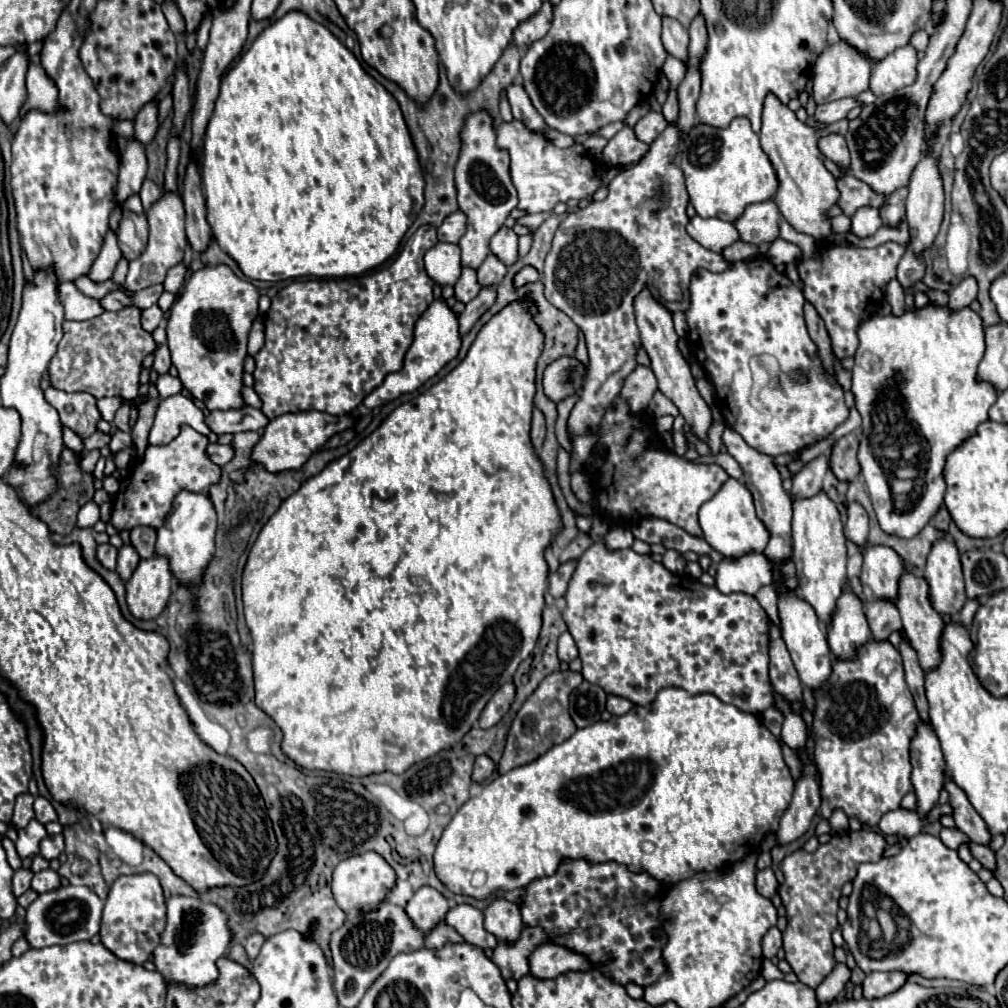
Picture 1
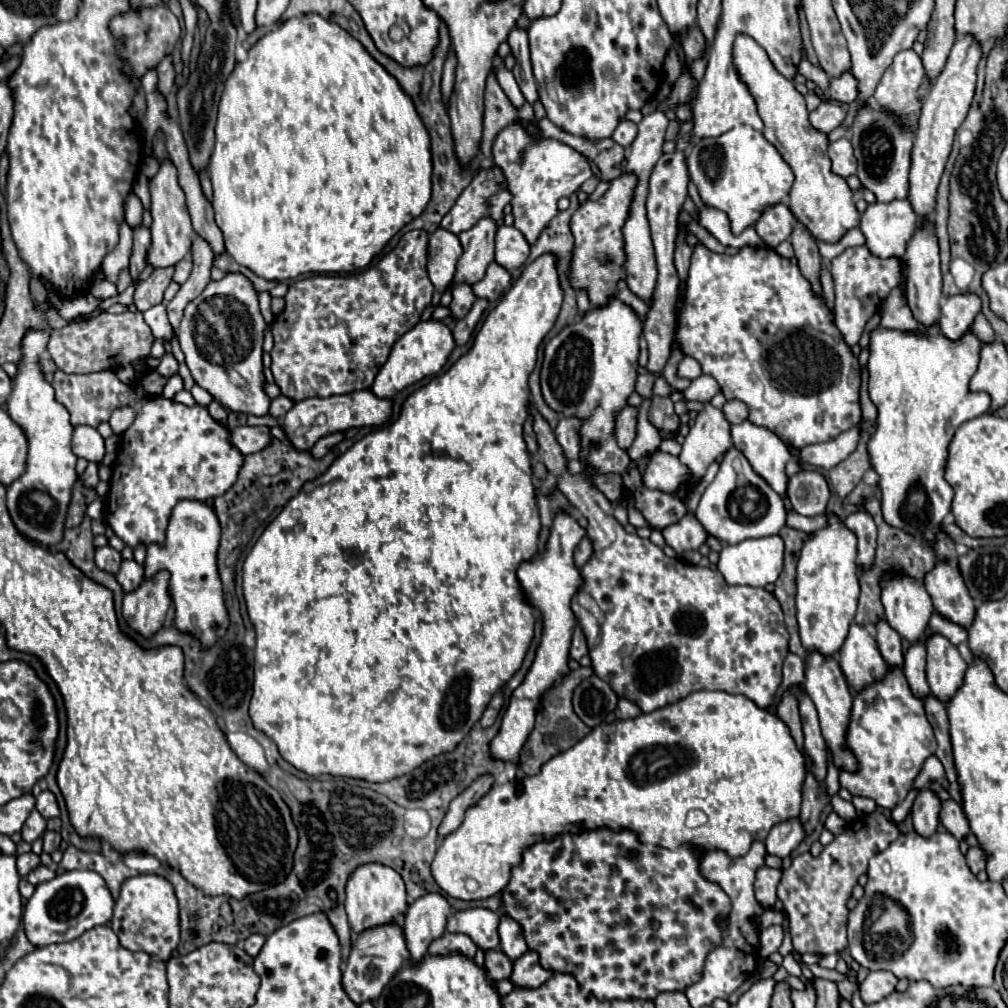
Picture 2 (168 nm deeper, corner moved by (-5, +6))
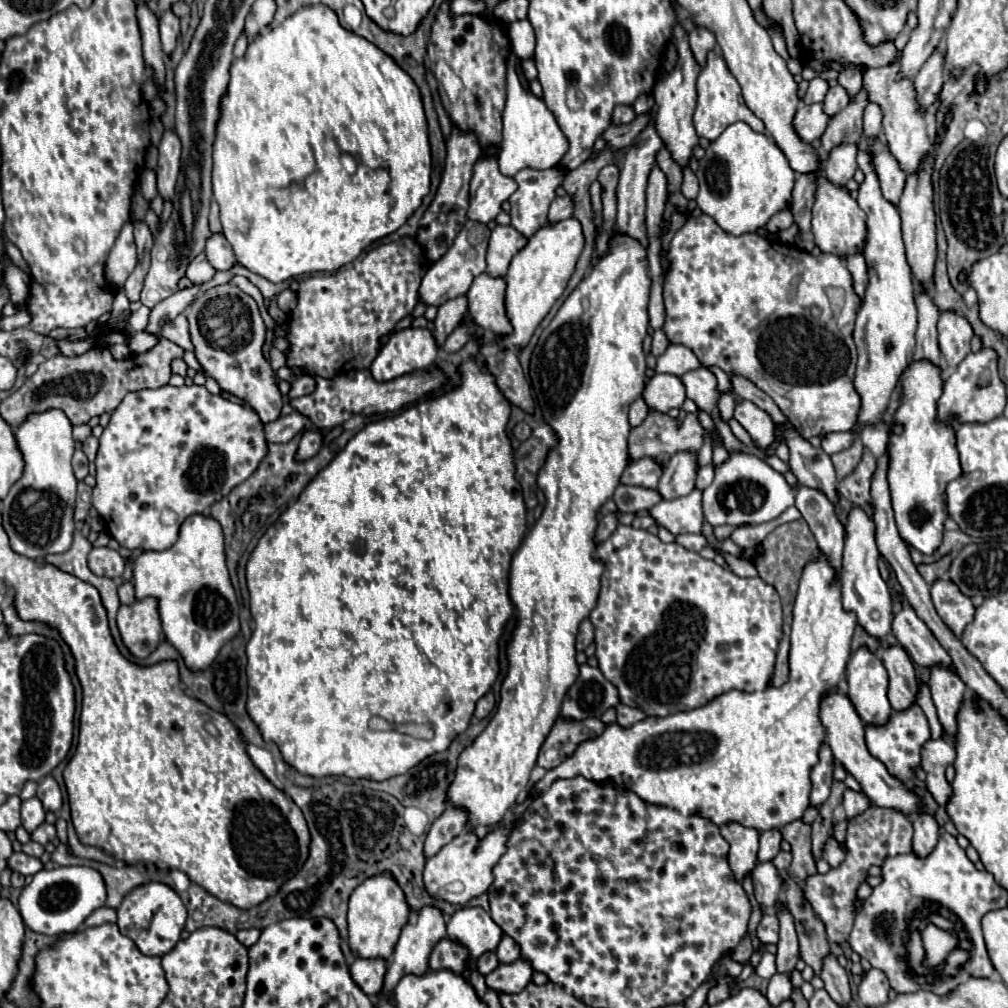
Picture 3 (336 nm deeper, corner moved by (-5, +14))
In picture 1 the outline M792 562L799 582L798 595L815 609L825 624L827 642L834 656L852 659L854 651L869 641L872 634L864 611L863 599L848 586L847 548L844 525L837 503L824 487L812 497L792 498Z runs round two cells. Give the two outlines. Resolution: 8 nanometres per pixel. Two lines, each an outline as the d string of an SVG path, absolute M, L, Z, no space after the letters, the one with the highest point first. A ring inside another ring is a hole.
M824 487L812 497L792 498L792 562L799 582L798 595L815 609L825 625L830 624L836 601L848 584L847 548L844 525L837 503L829 497Z
M846 585L842 589L830 624L825 625L825 628L832 654L841 659L852 659L854 651L871 638L863 599L851 586Z

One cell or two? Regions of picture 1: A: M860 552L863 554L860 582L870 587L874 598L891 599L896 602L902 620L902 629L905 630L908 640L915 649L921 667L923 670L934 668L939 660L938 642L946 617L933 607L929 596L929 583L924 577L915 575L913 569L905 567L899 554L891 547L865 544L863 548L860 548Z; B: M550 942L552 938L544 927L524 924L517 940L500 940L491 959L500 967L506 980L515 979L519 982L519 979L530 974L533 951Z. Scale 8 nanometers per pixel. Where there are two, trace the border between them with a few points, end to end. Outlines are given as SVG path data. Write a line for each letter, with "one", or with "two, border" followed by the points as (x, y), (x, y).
A: two, border (905, 567), (897, 579), (896, 601)
B: one

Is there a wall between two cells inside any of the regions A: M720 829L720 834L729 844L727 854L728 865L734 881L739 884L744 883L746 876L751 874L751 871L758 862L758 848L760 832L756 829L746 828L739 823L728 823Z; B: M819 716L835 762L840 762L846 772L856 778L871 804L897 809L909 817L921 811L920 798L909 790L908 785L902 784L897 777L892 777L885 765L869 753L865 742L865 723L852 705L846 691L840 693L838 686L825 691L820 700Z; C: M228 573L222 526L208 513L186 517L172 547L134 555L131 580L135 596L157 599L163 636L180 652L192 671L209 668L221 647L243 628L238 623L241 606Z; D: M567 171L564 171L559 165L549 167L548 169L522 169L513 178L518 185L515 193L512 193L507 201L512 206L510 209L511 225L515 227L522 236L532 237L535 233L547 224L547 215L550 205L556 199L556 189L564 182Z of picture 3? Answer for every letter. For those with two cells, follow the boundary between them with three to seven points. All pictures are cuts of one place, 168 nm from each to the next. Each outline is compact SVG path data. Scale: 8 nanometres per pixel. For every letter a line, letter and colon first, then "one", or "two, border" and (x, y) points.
A: one
B: one
C: one
D: one

